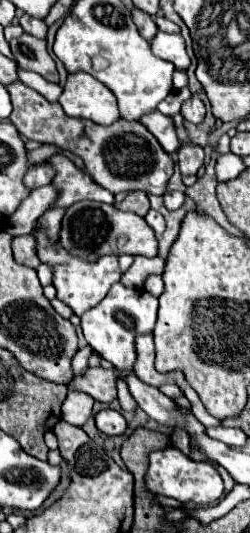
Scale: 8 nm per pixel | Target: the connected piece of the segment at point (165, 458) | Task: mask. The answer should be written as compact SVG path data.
M167 446L163 450L155 450L149 454L149 468L145 472L145 490L151 494L163 494L175 498L181 504L209 506L219 502L219 498L223 496L223 480L211 464L193 462L185 458L185 454L175 446Z

